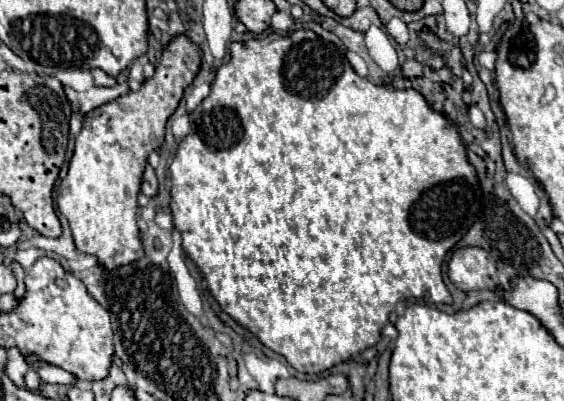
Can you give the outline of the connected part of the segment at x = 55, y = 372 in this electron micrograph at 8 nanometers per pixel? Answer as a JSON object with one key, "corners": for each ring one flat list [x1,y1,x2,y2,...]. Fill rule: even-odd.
{"corners":[[52,365,38,367,36,373,38,373,38,377,40,377,42,383,52,383,52,385,60,385,60,383,64,383,64,385,72,383,74,385,76,383,76,379,72,379,72,375,68,375,64,369,52,367]]}

